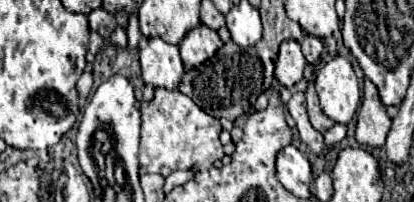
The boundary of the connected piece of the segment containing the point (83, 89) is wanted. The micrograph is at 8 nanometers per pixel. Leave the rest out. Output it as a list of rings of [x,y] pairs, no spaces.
[[[85,72],[85,74],[79,78],[79,82],[77,82],[77,90],[79,90],[79,98],[81,98],[81,104],[87,100],[91,86],[93,86],[91,74],[87,74],[87,72]]]

